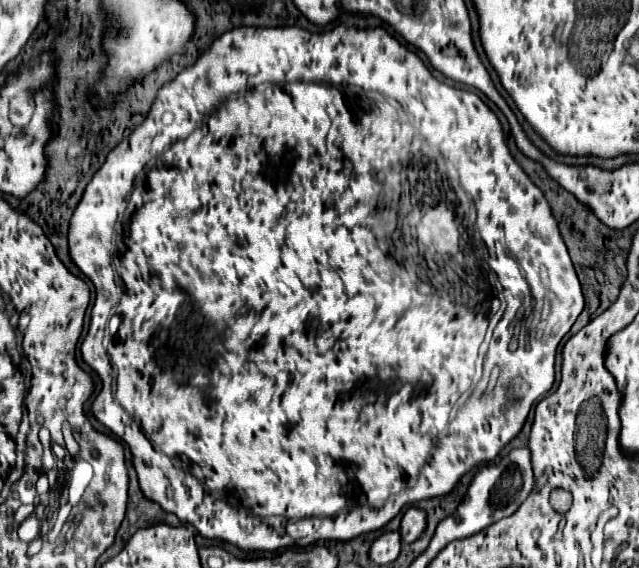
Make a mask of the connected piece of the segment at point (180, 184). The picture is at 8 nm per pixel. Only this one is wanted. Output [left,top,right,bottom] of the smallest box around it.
[68,24,584,552]

